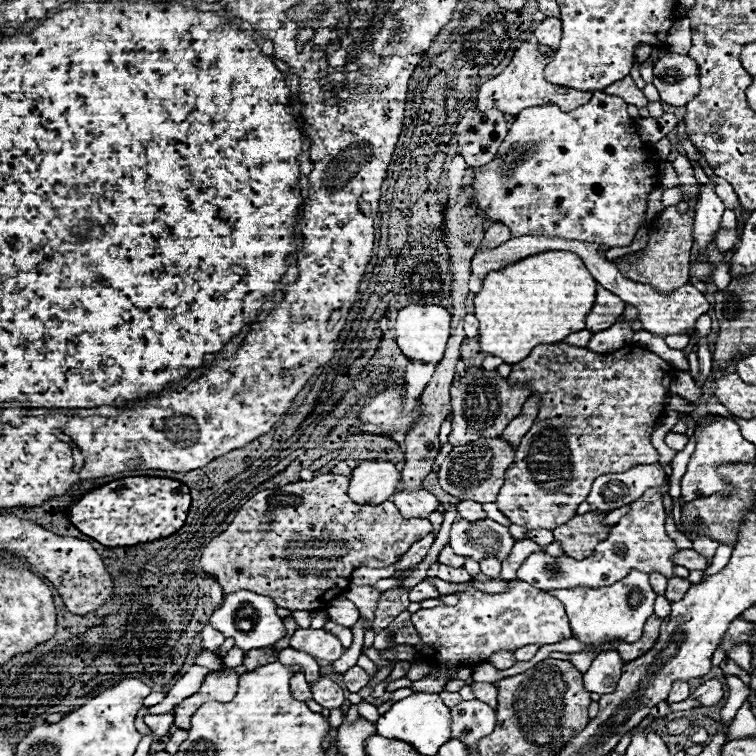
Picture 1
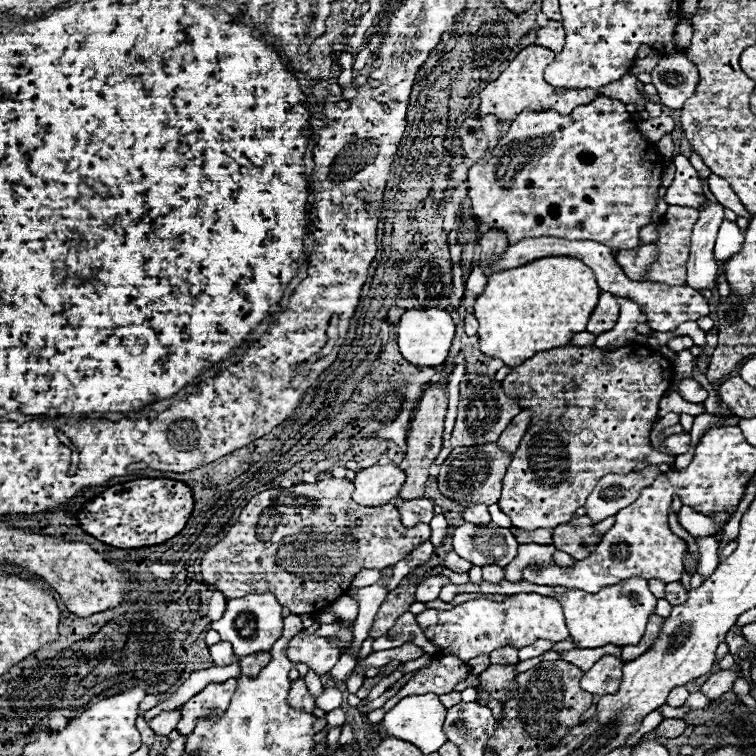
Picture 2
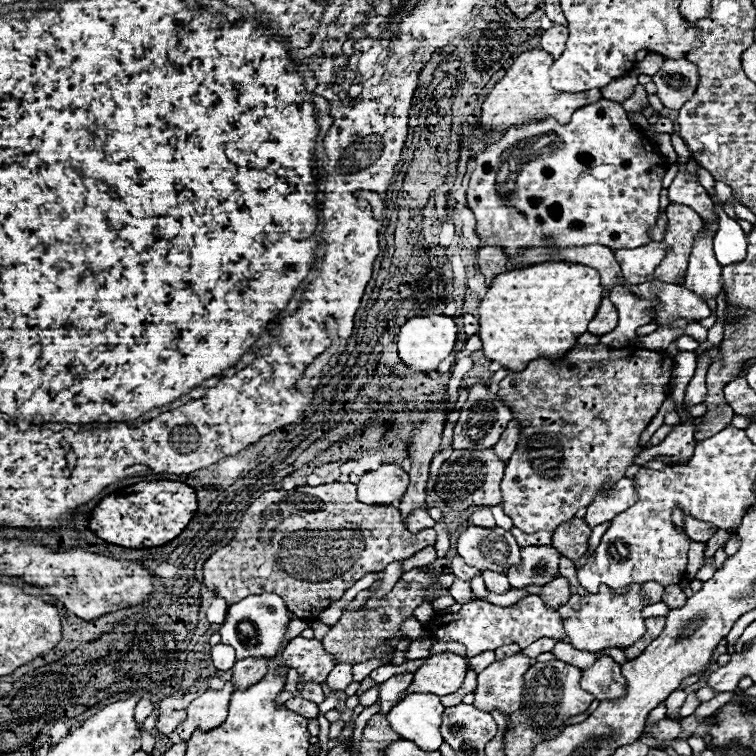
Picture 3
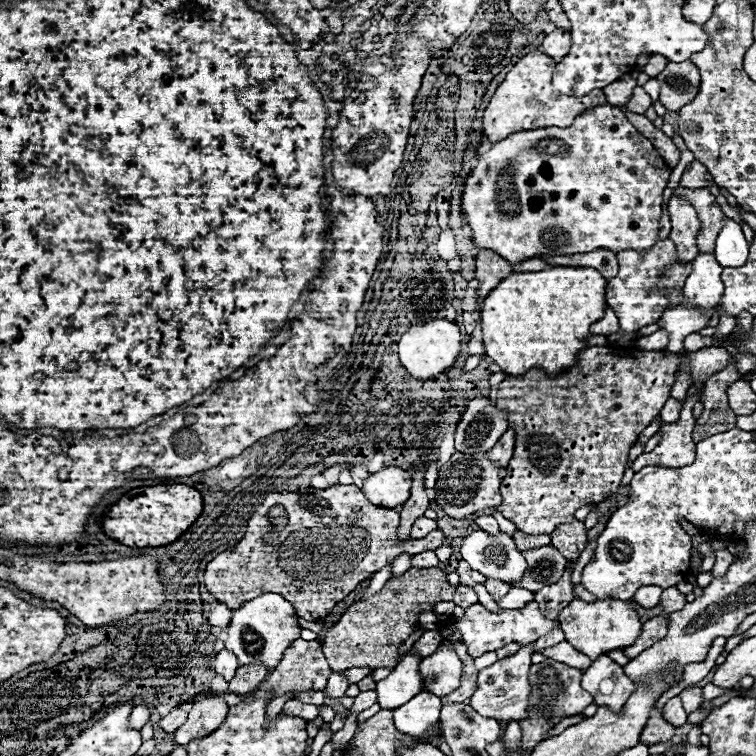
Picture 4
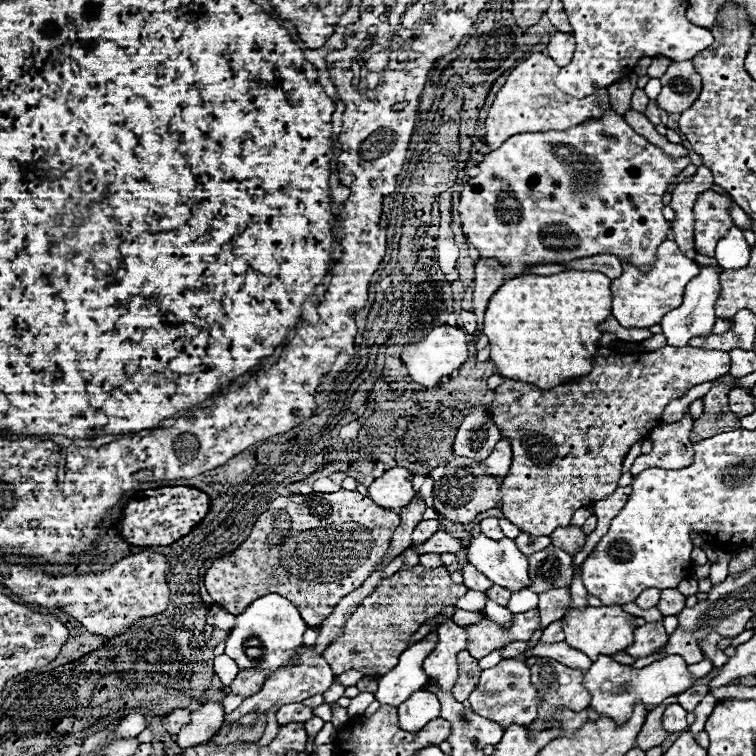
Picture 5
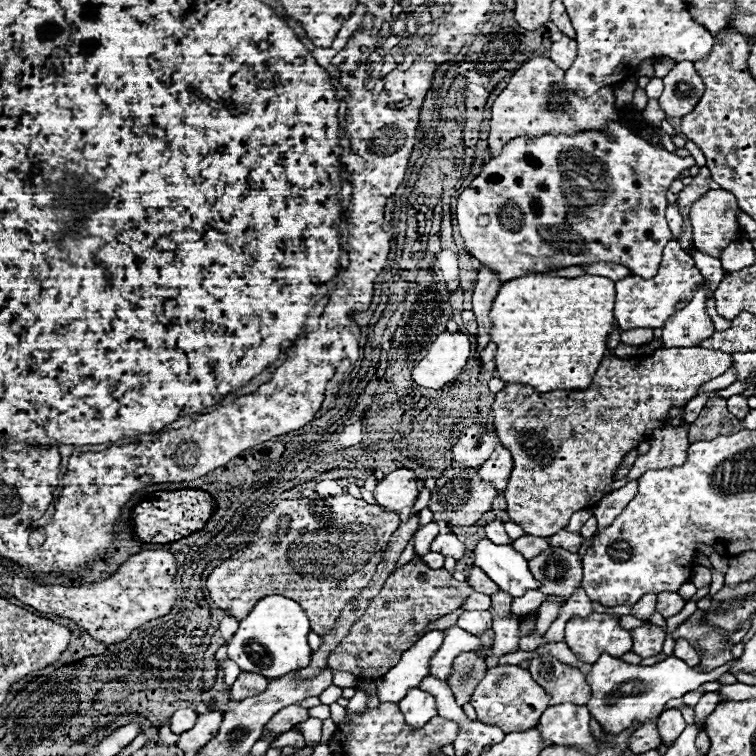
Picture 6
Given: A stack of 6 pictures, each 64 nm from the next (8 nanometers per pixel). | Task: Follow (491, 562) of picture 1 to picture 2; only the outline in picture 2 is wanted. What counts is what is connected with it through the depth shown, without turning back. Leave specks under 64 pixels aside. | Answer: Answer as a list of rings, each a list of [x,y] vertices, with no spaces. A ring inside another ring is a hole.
[[[484,566],[482,568],[482,576],[486,582],[490,584],[498,584],[504,580],[504,570],[502,568],[496,568],[496,566]]]

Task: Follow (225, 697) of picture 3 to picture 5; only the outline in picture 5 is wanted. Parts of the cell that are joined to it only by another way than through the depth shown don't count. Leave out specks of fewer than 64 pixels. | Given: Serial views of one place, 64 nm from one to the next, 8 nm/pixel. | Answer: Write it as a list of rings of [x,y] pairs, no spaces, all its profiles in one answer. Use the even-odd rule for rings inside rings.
[[[216,702],[204,704],[200,710],[192,712],[192,720],[186,728],[178,734],[178,746],[180,748],[194,748],[196,744],[206,744],[222,726],[224,710]]]

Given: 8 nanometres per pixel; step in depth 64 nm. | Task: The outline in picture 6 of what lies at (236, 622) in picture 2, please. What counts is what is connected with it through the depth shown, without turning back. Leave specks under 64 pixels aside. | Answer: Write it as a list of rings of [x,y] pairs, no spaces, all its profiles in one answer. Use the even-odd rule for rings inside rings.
[[[272,594],[258,600],[248,618],[240,622],[238,632],[228,642],[228,656],[240,666],[242,672],[258,672],[268,680],[280,678],[310,664],[312,648],[308,646],[308,634],[310,620],[304,614],[304,608],[294,600]]]

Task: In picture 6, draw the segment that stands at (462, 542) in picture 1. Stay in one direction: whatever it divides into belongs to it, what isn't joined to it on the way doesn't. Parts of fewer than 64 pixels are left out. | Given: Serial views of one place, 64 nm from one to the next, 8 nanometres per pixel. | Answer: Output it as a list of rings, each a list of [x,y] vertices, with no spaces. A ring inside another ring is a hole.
[[[480,540],[474,548],[474,566],[482,568],[500,590],[514,598],[528,590],[538,590],[542,584],[530,574],[528,562],[512,546],[496,546],[490,540]]]

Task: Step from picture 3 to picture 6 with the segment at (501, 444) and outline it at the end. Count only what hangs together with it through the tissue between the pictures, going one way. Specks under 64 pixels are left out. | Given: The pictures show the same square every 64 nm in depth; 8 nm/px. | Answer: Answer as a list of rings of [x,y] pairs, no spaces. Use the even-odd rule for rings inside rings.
[[[496,446],[492,456],[480,466],[478,476],[480,476],[480,480],[490,482],[498,492],[504,492],[508,478],[510,478],[510,472],[512,472],[510,452],[504,446]]]

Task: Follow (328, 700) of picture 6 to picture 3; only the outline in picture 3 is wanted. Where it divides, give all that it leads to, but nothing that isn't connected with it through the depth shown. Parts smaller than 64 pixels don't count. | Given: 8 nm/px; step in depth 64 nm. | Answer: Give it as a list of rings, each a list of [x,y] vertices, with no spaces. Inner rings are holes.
[[[338,664],[334,670],[328,674],[326,684],[332,692],[342,692],[346,686],[352,682],[352,666],[350,664]]]

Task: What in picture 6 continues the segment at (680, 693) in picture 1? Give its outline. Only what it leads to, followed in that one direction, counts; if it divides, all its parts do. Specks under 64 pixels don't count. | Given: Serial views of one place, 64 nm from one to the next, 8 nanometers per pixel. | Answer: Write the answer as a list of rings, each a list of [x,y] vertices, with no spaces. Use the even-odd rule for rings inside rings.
[[[674,708],[664,710],[658,718],[658,732],[660,732],[662,744],[666,744],[666,746],[672,746],[684,728],[686,728],[686,722],[684,722],[680,710],[674,710]]]

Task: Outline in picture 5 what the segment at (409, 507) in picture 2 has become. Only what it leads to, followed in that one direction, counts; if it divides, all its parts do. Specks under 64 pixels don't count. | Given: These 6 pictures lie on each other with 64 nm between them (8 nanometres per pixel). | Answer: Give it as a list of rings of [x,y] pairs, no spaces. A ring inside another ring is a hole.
[[[422,520],[412,532],[412,542],[414,544],[424,544],[432,536],[432,532],[436,532],[438,528],[440,528],[438,520]]]

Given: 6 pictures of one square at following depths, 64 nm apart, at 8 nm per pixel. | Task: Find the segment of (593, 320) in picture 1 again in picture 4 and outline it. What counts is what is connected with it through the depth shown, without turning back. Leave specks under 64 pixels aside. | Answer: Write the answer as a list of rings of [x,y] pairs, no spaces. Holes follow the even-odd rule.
[[[606,308],[606,314],[604,314],[604,318],[600,318],[598,322],[594,322],[592,326],[590,326],[590,330],[592,330],[592,334],[604,334],[604,336],[610,336],[610,334],[614,334],[614,332],[618,332],[618,320],[616,320],[616,314],[610,310],[610,308]]]

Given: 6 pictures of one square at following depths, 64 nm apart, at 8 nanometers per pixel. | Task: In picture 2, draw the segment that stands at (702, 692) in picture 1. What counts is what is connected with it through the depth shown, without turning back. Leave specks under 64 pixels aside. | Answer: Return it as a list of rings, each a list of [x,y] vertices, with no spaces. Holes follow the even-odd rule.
[[[730,668],[730,670],[720,670],[720,672],[712,674],[700,690],[706,692],[710,700],[716,700],[716,698],[720,698],[722,694],[730,692],[736,680],[738,680],[738,672],[736,672],[734,668]]]

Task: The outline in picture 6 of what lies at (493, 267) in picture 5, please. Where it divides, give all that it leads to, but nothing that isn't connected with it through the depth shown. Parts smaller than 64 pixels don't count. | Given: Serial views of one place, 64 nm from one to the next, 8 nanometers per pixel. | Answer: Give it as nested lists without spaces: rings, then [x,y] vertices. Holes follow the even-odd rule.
[[[480,268],[478,280],[476,280],[476,286],[474,286],[474,298],[472,298],[474,314],[476,314],[476,320],[478,320],[478,336],[476,336],[478,348],[474,352],[476,364],[480,364],[482,352],[486,350],[486,346],[490,342],[490,330],[492,330],[490,308],[494,304],[498,288],[500,288],[500,280],[496,280],[496,276],[488,268]]]

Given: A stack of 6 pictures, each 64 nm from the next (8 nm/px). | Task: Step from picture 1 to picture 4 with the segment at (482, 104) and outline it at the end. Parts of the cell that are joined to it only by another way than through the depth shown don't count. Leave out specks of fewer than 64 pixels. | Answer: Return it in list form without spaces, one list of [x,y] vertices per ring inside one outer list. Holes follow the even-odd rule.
[[[538,50],[526,54],[524,58],[518,60],[518,64],[514,64],[506,80],[498,86],[496,94],[492,96],[482,118],[484,134],[492,144],[498,144],[500,140],[520,130],[536,130],[536,128],[550,128],[550,126],[566,128],[580,114],[606,104],[606,96],[602,90],[590,92],[588,96],[582,96],[582,98],[572,98],[572,96],[564,96],[556,92],[552,86],[554,68],[556,68],[556,62]]]

